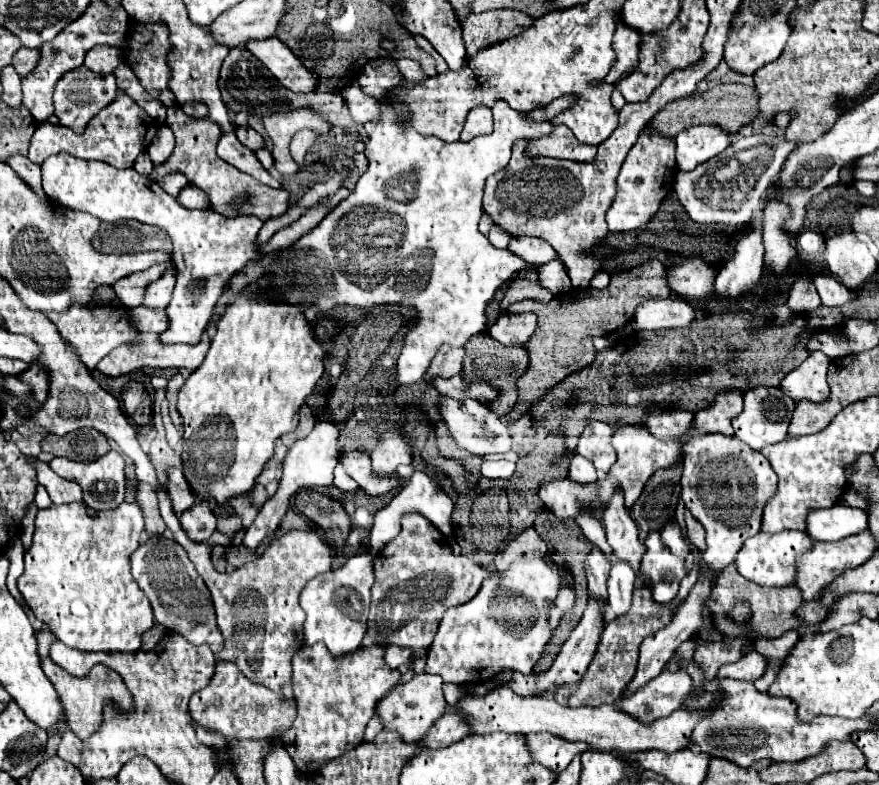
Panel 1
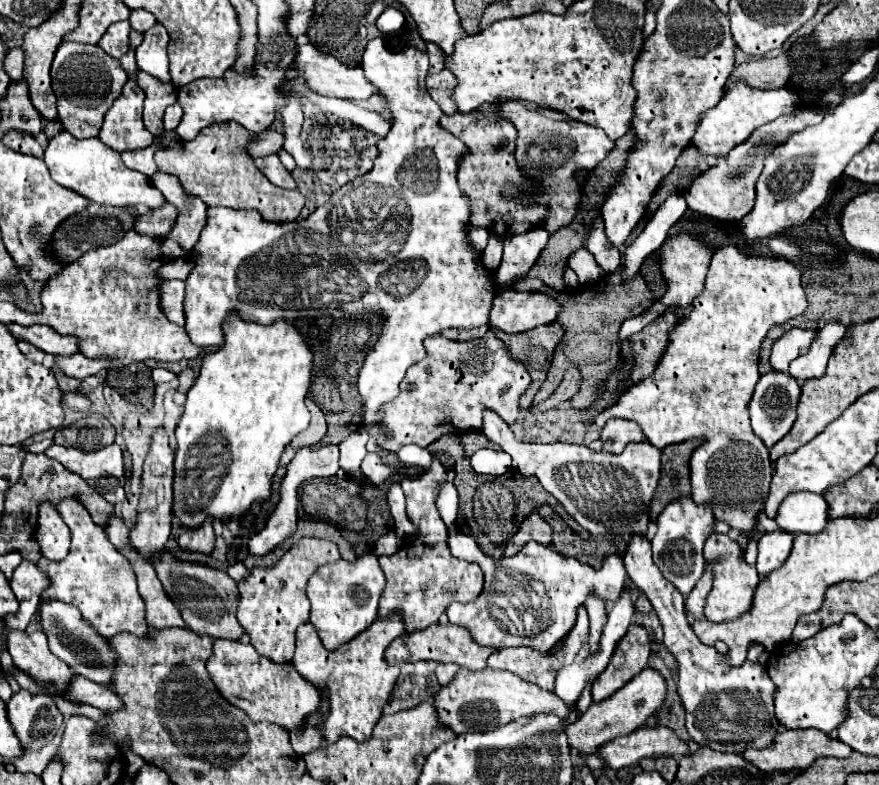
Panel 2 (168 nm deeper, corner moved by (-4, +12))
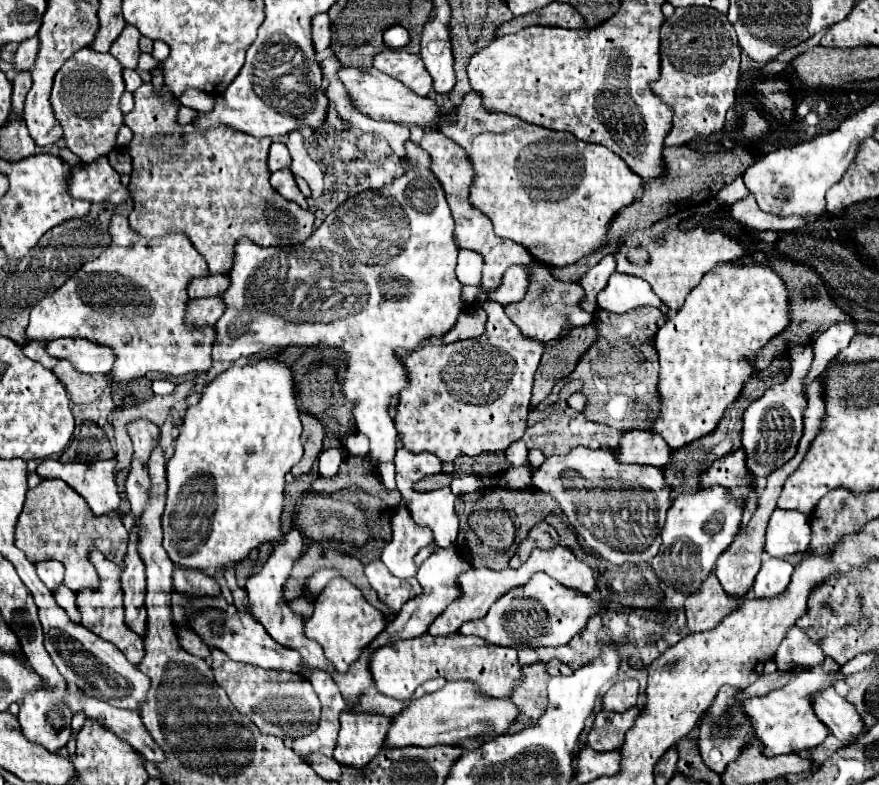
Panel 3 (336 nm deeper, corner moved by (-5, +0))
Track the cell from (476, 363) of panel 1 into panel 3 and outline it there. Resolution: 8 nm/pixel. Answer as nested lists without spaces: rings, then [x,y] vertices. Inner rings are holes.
[[[588,324],[586,328],[572,328],[568,336],[544,344],[544,354],[534,378],[530,408],[536,408],[536,404],[540,404],[550,394],[554,384],[566,378],[574,370],[578,358],[586,348],[590,348],[594,340],[596,340],[596,328]]]

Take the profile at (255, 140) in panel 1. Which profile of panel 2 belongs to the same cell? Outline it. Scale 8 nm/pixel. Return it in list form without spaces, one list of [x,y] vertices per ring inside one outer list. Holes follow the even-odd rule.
[[[263,130],[257,140],[253,144],[249,144],[249,152],[253,158],[259,156],[269,156],[269,154],[277,154],[283,148],[283,134],[279,134],[277,130]]]

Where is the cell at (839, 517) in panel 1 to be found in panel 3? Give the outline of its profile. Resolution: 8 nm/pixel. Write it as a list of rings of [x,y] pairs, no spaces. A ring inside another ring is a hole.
[[[776,508],[766,534],[766,552],[774,558],[800,554],[808,548],[812,538],[810,516],[792,510]]]

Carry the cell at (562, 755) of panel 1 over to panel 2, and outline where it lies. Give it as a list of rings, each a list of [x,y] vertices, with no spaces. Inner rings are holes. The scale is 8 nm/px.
[[[645,668],[635,676],[635,680],[627,682],[619,692],[609,696],[607,700],[593,702],[591,708],[581,716],[579,722],[567,726],[569,744],[579,754],[595,754],[601,744],[613,740],[617,736],[625,736],[639,726],[645,726],[645,720],[663,704],[665,698],[665,680],[659,672]]]

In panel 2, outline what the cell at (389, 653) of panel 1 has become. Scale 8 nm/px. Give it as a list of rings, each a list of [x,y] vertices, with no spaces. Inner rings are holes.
[[[447,622],[447,624],[433,624],[419,632],[405,632],[386,649],[385,659],[390,665],[417,662],[417,660],[435,660],[435,662],[455,662],[469,670],[483,670],[487,666],[487,658],[493,652],[497,652],[497,650],[475,644],[475,640],[471,640],[471,634],[465,628],[459,628],[459,626]]]

